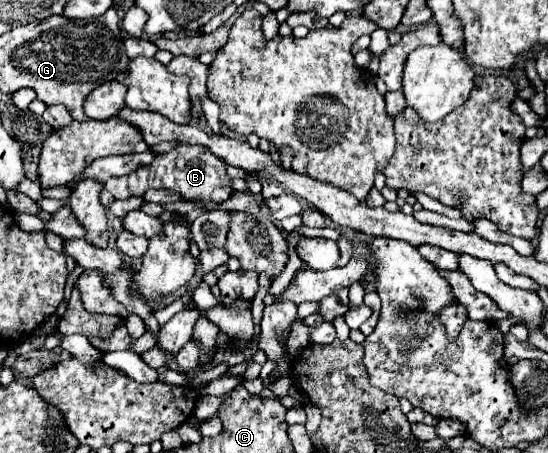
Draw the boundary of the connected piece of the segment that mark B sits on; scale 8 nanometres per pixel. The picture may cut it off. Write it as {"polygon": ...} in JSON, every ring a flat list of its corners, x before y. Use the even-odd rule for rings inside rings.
{"polygon":[[177,145,169,153,157,155,155,161,147,167,137,169,135,173,123,175,123,177,113,177,105,181,105,189,115,197,115,199,129,199,133,195,143,195,147,189,173,189,181,193,183,199,187,201,225,201,231,197,231,177,227,175,227,163,219,161,219,157,211,157,203,145]]}

